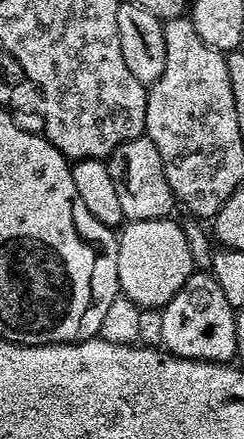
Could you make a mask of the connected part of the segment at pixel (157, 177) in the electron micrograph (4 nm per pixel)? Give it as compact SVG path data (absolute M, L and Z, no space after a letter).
M142 134L123 142L107 157L107 163L126 221L164 220L172 213L169 211L175 208L175 197L163 170L163 158L159 158L159 150L149 136Z

